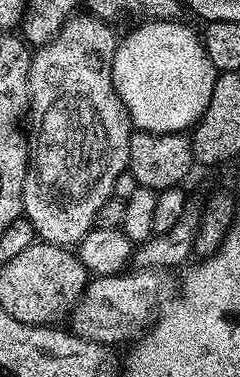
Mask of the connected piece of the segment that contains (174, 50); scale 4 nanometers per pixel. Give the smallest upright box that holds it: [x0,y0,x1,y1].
[112,21,217,133]

